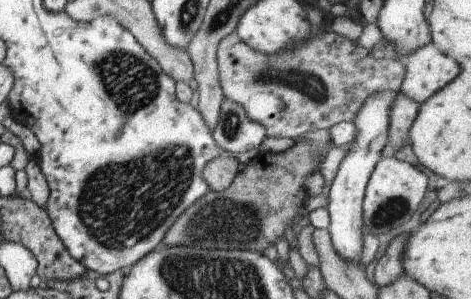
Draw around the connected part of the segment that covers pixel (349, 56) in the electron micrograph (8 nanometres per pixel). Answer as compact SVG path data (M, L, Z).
M325 24L323 31L299 42L286 51L275 56L265 56L246 45L234 31L220 41L217 47L219 80L223 95L228 100L238 102L246 110L248 117L264 126L268 138L296 139L315 130L328 130L340 122L352 122L365 104L368 96L386 90L401 91L405 65L389 56L376 60L372 53L346 37L334 33Z

